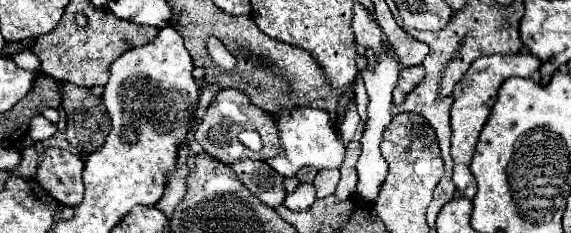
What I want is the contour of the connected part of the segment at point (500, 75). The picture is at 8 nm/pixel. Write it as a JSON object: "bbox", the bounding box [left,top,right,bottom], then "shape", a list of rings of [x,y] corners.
{"bbox":[450,53,540,199],"shape":[[[516,53],[516,55],[492,55],[492,57],[480,57],[476,59],[470,69],[466,71],[466,75],[458,81],[456,89],[454,89],[454,103],[450,109],[450,121],[452,121],[452,157],[454,157],[454,173],[452,173],[452,181],[458,189],[458,193],[466,199],[474,199],[476,195],[476,181],[474,175],[470,171],[470,163],[476,151],[476,143],[478,143],[478,135],[490,115],[490,109],[496,101],[496,93],[498,87],[508,79],[508,77],[530,77],[532,73],[536,73],[540,67],[540,59],[536,59],[534,55],[526,53]]]}

